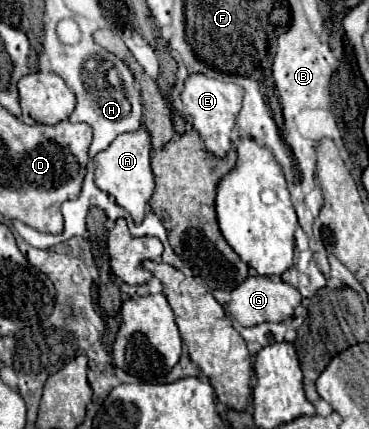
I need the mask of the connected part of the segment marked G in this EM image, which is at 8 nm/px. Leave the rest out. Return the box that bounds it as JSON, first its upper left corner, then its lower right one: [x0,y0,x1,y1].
[227,277,301,327]

